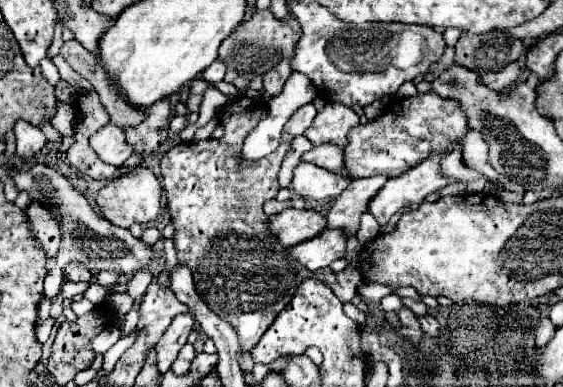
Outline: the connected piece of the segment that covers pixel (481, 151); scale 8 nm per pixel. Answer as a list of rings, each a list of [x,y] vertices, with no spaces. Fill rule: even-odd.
[[[468,130],[468,134],[462,138],[462,148],[464,148],[464,162],[478,170],[480,174],[484,174],[486,178],[490,180],[500,180],[506,190],[511,192],[524,194],[524,188],[522,185],[515,182],[508,182],[502,174],[498,174],[490,164],[488,164],[488,144],[486,140],[482,138],[482,134],[474,132],[474,130]]]

